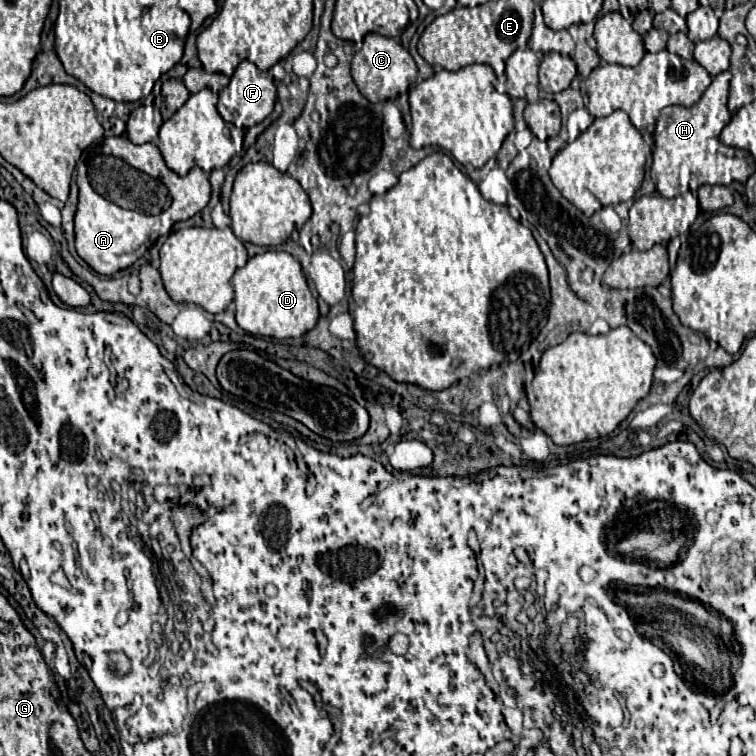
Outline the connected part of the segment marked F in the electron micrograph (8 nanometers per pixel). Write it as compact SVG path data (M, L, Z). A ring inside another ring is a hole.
M242 60L230 78L230 84L220 92L218 112L226 122L232 122L236 128L252 128L274 110L274 104L276 104L274 80L268 76L268 72L258 70L252 62Z

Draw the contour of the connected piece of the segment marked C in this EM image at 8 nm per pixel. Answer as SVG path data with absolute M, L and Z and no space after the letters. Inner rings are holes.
M368 34L362 48L354 54L352 78L364 98L370 102L386 102L408 93L410 84L416 80L416 64L408 50L404 50L396 40L382 34Z

